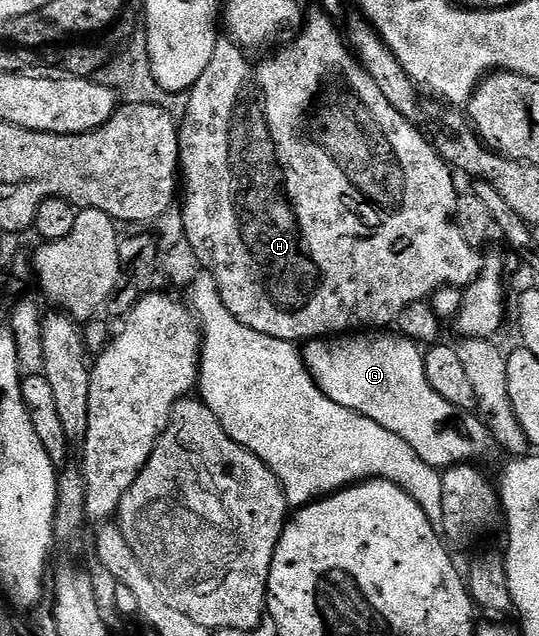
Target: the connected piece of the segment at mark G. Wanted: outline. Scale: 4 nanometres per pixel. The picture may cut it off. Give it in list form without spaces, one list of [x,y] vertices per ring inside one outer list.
[[[356,331],[350,335],[316,337],[306,342],[301,352],[311,378],[325,396],[333,399],[333,403],[365,415],[373,419],[373,423],[381,423],[381,427],[405,439],[405,443],[409,443],[409,447],[413,447],[413,451],[435,469],[442,471],[456,463],[474,462],[478,449],[492,448],[491,432],[474,412],[460,411],[433,391],[429,379],[425,379],[424,350],[408,337],[401,337],[395,331]]]

